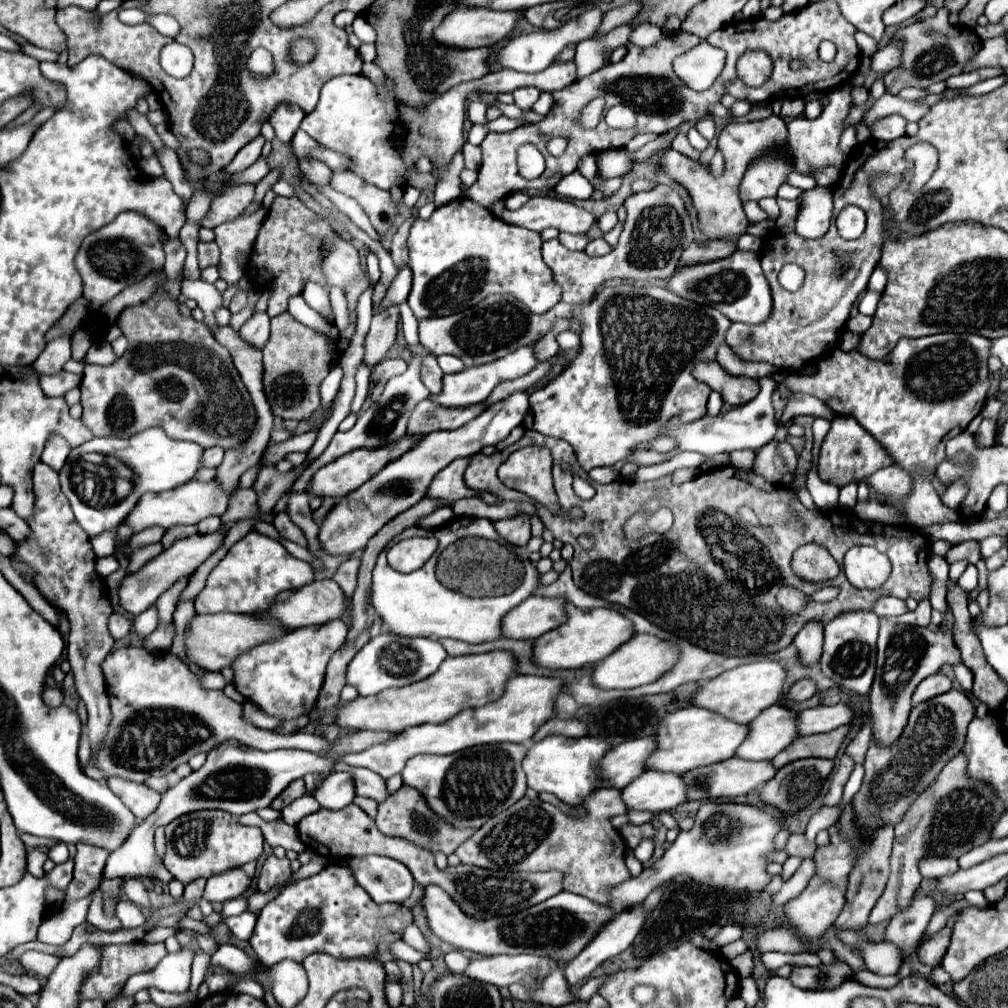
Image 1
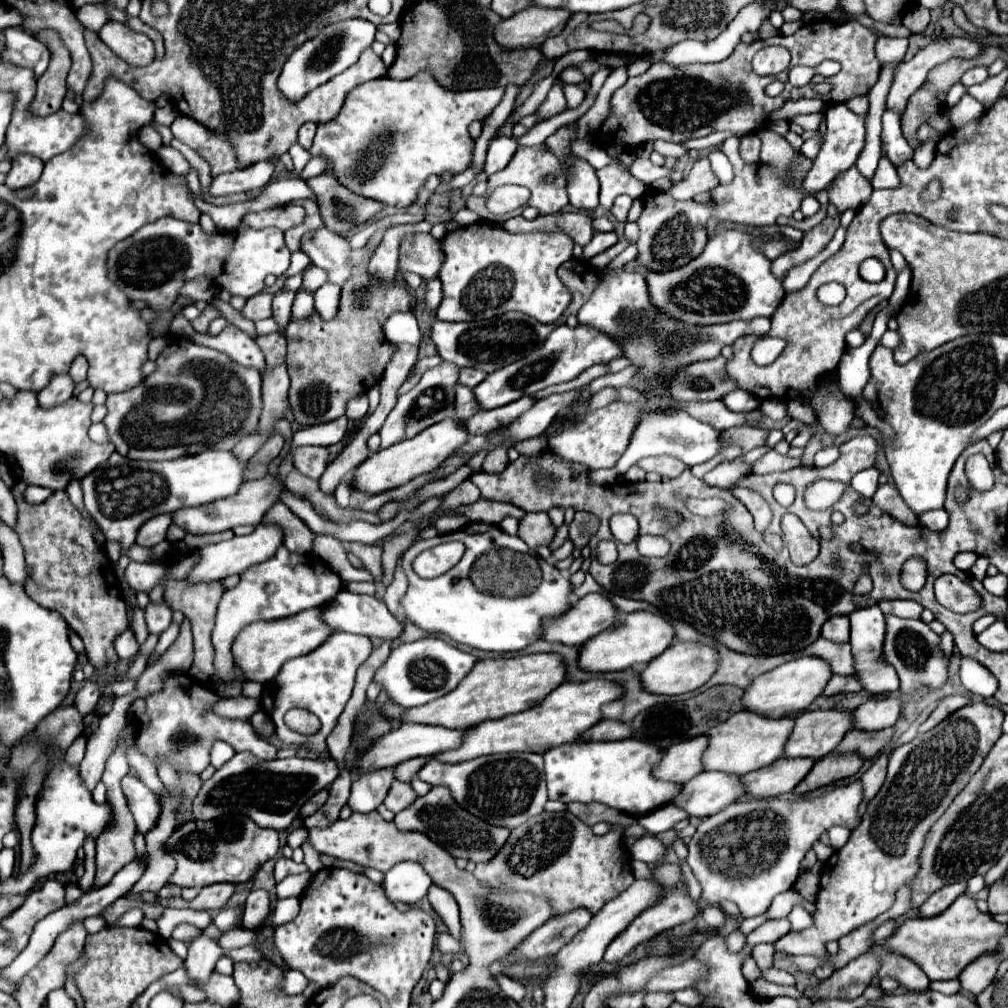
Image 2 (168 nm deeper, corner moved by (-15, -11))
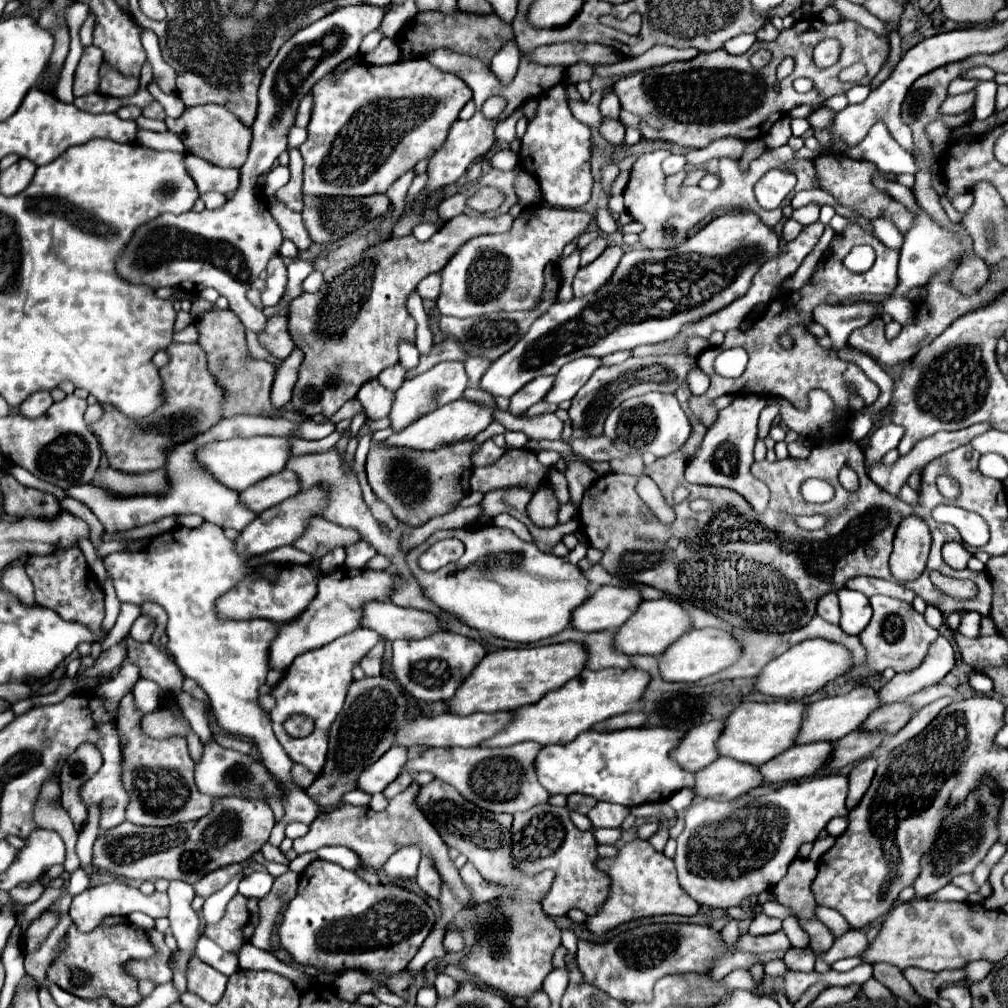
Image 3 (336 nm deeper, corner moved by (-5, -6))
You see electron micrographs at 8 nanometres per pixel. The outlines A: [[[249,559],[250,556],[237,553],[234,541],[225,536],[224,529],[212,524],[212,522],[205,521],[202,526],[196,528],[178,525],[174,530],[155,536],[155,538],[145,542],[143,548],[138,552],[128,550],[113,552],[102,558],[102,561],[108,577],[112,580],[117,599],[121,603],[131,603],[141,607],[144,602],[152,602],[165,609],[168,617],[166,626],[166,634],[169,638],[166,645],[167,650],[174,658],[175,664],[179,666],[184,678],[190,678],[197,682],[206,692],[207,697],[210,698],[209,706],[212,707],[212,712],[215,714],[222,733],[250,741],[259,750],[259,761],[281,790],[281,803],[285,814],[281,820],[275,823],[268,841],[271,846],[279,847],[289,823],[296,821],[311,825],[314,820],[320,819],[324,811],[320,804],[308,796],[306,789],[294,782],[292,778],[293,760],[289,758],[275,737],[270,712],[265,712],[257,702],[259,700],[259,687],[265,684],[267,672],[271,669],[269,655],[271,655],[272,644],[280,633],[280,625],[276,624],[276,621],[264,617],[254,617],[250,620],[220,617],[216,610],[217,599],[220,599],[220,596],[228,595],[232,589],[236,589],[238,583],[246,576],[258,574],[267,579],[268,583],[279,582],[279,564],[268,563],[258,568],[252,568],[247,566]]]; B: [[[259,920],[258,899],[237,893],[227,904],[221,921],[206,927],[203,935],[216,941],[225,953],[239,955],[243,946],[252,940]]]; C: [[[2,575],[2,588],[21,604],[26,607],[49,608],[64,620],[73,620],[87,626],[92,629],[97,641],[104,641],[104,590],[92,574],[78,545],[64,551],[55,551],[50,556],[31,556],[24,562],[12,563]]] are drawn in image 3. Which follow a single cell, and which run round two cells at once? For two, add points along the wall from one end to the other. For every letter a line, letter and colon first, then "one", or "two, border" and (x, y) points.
A: one
B: one
C: two, border (24, 562), (23, 567), (33, 586), (34, 598), (38, 605)

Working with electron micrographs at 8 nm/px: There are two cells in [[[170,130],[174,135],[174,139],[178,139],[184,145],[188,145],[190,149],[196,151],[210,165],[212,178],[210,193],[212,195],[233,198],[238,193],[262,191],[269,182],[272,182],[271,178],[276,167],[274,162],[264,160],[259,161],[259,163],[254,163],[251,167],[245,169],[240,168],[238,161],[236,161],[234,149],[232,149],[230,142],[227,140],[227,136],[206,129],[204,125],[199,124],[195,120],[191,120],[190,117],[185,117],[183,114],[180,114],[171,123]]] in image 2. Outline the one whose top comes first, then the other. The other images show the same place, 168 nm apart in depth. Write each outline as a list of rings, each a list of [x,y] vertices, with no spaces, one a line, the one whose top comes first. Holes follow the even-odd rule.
[[[183,114],[175,118],[175,121],[170,125],[170,130],[174,139],[188,145],[210,165],[211,178],[240,169],[234,149],[227,140],[227,136],[214,133]]]
[[[264,160],[245,169],[223,173],[212,178],[210,193],[233,198],[238,193],[262,191],[272,182],[275,167],[271,160]]]

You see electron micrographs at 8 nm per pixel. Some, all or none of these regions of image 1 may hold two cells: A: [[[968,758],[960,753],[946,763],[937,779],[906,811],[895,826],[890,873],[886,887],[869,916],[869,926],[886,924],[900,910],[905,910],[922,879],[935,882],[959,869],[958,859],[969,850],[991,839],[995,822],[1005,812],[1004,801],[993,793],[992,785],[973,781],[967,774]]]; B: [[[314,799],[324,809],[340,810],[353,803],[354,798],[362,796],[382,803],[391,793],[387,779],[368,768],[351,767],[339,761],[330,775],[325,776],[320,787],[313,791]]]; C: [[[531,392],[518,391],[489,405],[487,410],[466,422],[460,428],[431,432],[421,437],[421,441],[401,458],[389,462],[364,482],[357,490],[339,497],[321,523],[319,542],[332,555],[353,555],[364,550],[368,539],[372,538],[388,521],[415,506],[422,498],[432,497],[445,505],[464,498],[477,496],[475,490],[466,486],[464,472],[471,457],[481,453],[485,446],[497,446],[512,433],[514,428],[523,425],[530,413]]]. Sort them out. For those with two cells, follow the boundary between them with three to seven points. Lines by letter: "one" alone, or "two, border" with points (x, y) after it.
A: two, border (957, 859), (952, 856), (930, 854), (918, 864), (919, 873), (923, 877)
B: two, border (334, 770), (347, 771), (352, 776), (356, 794)
C: two, border (470, 457), (458, 457), (448, 463), (431, 480), (427, 488), (427, 494)

